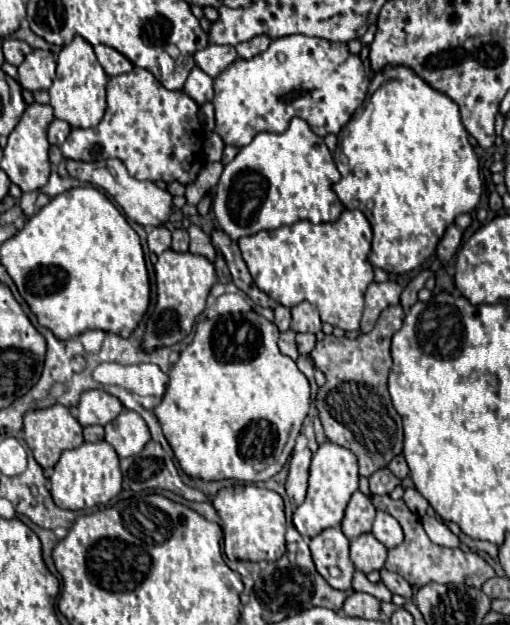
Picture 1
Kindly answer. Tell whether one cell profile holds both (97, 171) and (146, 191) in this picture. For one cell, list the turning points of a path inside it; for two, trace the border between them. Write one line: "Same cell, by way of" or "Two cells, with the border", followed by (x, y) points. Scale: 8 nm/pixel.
Same cell, by way of (127, 193)

